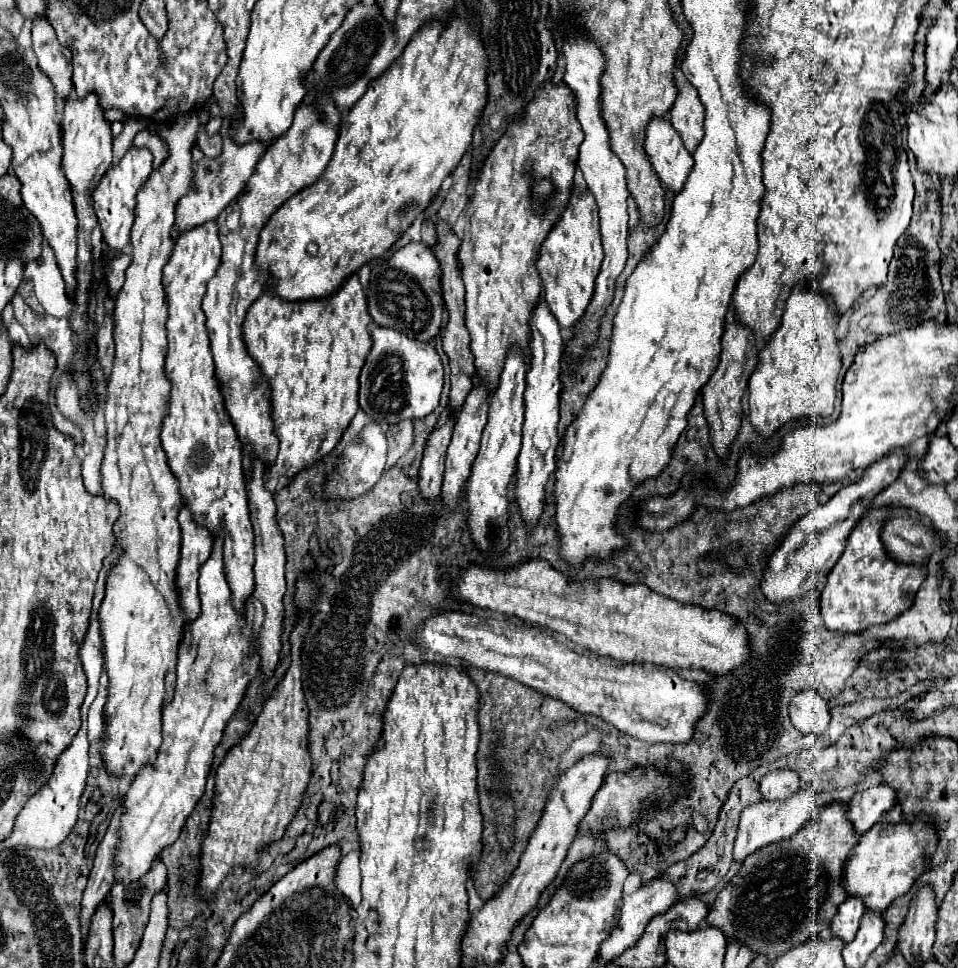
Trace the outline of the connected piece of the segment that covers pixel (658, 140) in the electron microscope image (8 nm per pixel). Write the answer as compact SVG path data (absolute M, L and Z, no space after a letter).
M668 116L652 118L646 126L646 154L654 162L660 182L668 190L680 192L694 160Z

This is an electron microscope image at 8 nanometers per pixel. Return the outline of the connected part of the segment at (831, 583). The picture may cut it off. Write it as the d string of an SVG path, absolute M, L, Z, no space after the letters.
M872 510L862 516L846 540L846 548L828 574L822 590L822 620L828 630L858 634L874 624L886 624L898 618L914 602L920 584L926 578L924 568L904 566L890 560L882 548L880 528L888 510Z

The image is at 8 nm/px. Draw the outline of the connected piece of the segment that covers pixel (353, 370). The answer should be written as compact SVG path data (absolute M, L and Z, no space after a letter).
M358 274L348 276L348 278L340 284L340 288L338 288L334 294L326 296L326 298L312 298L312 300L288 302L288 300L282 300L280 296L276 296L276 294L274 294L274 288L264 288L262 296L248 308L248 316L246 316L246 322L244 322L244 340L246 340L246 346L248 346L250 356L254 356L254 360L260 364L264 376L266 376L268 382L270 382L270 388L272 388L272 418L274 418L274 422L276 422L276 434L278 434L278 440L280 440L278 458L276 458L276 462L274 462L274 464L268 468L268 472L266 472L266 476L268 476L266 488L268 488L270 492L276 490L276 484L278 484L278 478L280 478L280 476L290 476L290 478L292 478L292 476L294 476L296 472L300 472L302 468L308 468L308 466L312 466L316 460L320 460L320 458L324 458L326 454L330 454L330 452L336 448L336 444L340 442L342 432L348 428L350 420L354 418L354 414L356 414L356 410L358 410L358 376L360 376L360 370L362 370L362 366L364 366L364 360L366 360L366 356L368 356L368 352L370 352L370 348L372 348L372 336L370 336L370 332L368 332L370 320L372 320L372 318L370 318L370 314L368 314L366 294L364 294L364 288L362 288L362 284L360 284L360 280L358 280Z

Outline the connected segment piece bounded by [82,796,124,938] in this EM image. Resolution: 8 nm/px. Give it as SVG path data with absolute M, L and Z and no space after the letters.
M124 796L118 802L118 808L110 820L108 832L102 838L96 858L94 858L94 866L88 878L88 886L82 898L82 936L86 938L88 932L88 924L90 924L90 916L94 914L96 906L108 898L110 888L114 884L114 872L116 872L116 862L114 862L114 854L118 852L118 834L120 834L120 820L124 814Z

